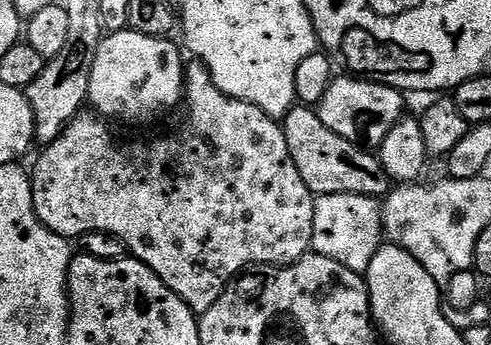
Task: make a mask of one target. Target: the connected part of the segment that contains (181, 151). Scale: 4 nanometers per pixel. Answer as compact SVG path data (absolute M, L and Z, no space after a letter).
M192 59L185 68L185 109L187 108L187 121L183 124L180 132L172 136L163 136L152 144L142 144L135 140L132 144L122 144L117 137L111 133L111 128L104 117L91 110L78 112L67 124L66 130L42 149L35 168L31 172L31 185L33 186L33 206L37 210L37 218L49 230L53 230L59 236L68 238L82 238L89 232L108 232L110 236L116 236L134 259L141 261L173 294L177 294L190 306L191 311L202 314L221 298L226 290L227 283L234 280L240 272L248 266L257 264L273 264L286 266L300 260L302 256L311 252L311 239L313 238L313 210L315 209L316 197L302 181L297 166L294 165L290 156L289 147L286 146L286 136L283 133L280 121L265 114L257 106L249 102L241 102L232 96L226 96L213 82L209 70L200 60Z

